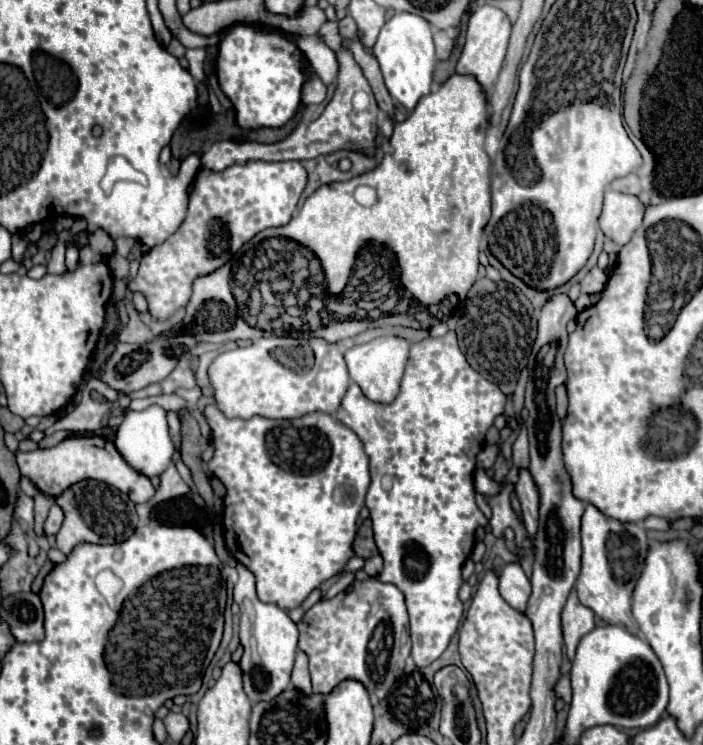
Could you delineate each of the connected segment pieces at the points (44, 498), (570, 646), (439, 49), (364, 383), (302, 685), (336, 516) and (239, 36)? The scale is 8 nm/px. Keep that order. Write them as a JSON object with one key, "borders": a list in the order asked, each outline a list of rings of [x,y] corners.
{"borders":[[[[38,492],[38,494],[34,496],[34,502],[36,502],[36,526],[34,526],[34,528],[36,528],[36,534],[42,536],[42,524],[44,524],[44,520],[46,520],[46,516],[48,516],[50,506],[54,504],[54,498],[48,496],[48,494]]],[[[576,590],[570,592],[568,602],[562,610],[562,630],[564,630],[564,644],[568,658],[572,660],[576,654],[576,646],[584,634],[588,634],[596,626],[594,622],[594,610],[580,604]]],[[[444,30],[434,32],[434,44],[436,44],[436,56],[440,60],[446,60],[450,56],[450,50],[452,50],[452,40],[446,36]]],[[[380,336],[380,338],[366,342],[366,344],[360,344],[360,346],[346,350],[344,358],[346,358],[346,364],[348,364],[350,378],[356,384],[360,384],[362,392],[370,400],[388,404],[396,398],[396,394],[400,390],[400,380],[402,380],[404,366],[406,366],[406,360],[408,360],[408,350],[410,350],[408,340],[398,338],[398,336]]],[[[302,650],[296,652],[296,662],[294,662],[294,670],[292,670],[292,684],[296,688],[300,688],[300,692],[312,692],[310,674],[308,674],[308,656]]],[[[206,406],[206,420],[212,428],[214,458],[208,468],[226,486],[224,530],[232,556],[252,568],[260,600],[280,604],[284,610],[298,608],[306,596],[324,580],[336,576],[354,556],[352,542],[356,520],[370,486],[368,456],[360,438],[326,412],[310,412],[294,420],[272,420],[254,416],[250,420],[224,418],[216,406]]],[[[248,24],[232,26],[220,42],[216,66],[220,88],[232,100],[240,128],[282,128],[296,114],[300,106],[300,88],[306,80],[302,72],[302,52],[282,34],[264,34]]]]}

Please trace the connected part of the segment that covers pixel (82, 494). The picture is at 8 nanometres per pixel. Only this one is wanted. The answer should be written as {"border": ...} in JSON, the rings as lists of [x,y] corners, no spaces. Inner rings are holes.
{"border":[[[82,480],[72,484],[62,494],[56,496],[56,504],[64,512],[62,528],[56,534],[56,546],[64,548],[64,552],[72,552],[72,548],[82,542],[92,542],[92,544],[124,542],[128,536],[132,536],[138,524],[134,502],[120,490],[98,480]]]}

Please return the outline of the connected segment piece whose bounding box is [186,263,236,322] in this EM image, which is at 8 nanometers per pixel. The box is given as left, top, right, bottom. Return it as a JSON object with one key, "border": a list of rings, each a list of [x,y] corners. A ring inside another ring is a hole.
{"border":[[[226,263],[224,268],[212,272],[212,276],[202,276],[194,282],[194,294],[190,300],[190,306],[186,308],[186,322],[192,322],[198,314],[198,310],[208,302],[208,300],[218,300],[228,304],[228,308],[236,310],[236,300],[230,286],[232,276],[232,265]]]}

